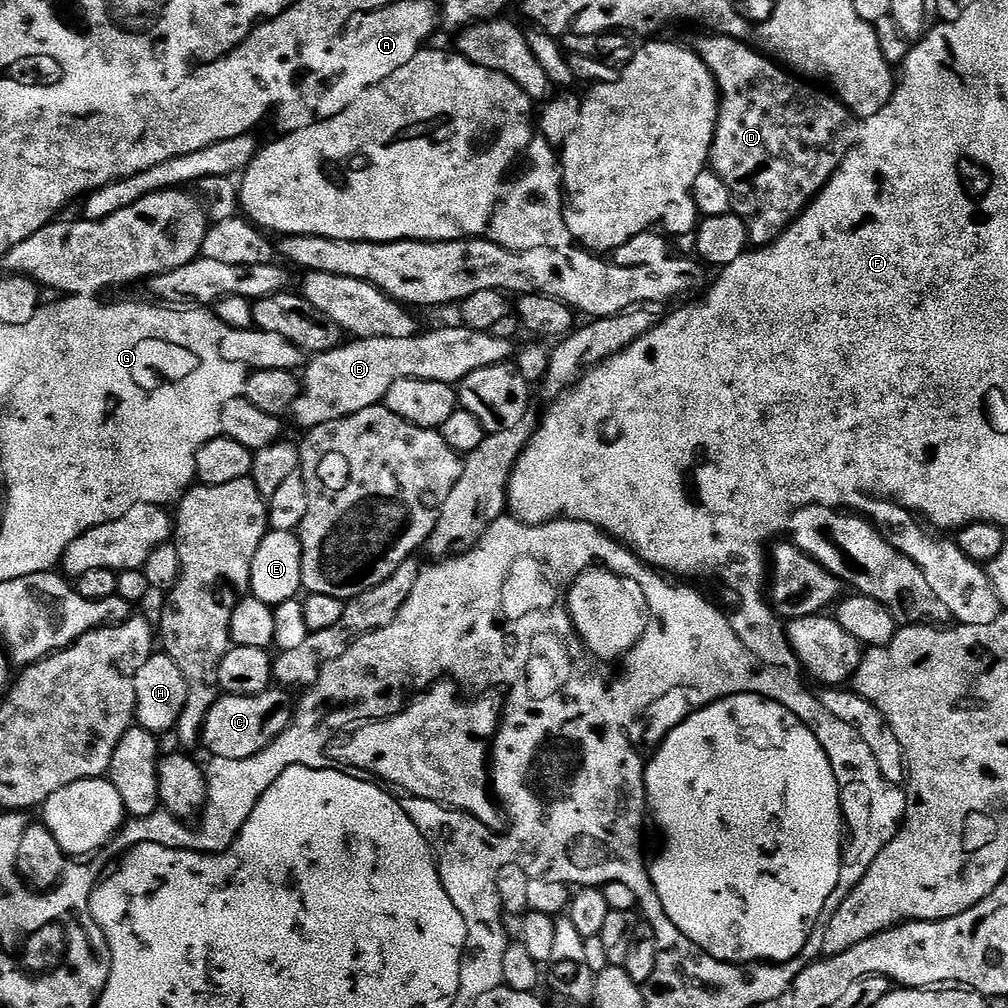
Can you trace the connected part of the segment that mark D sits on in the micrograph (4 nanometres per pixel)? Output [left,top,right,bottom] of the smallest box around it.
[694,34,860,248]

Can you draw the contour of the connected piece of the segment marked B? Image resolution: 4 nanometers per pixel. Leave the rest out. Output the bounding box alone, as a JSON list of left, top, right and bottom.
[290,326,514,430]

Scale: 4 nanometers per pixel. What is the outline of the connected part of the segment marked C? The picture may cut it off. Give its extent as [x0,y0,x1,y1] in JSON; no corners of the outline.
[203,686,294,760]

